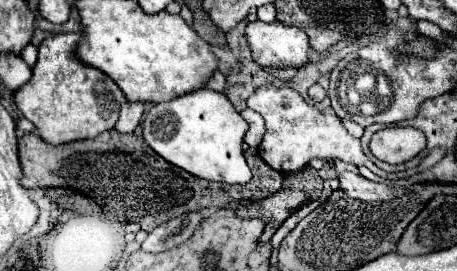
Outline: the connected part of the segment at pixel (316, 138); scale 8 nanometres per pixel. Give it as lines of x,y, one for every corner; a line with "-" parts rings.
264,84
264,86
256,88
256,92
248,98
248,108
256,110
266,122
266,134
258,146
258,152
262,156
262,160
276,172
282,172
282,174
298,172
304,166
308,166
310,160
320,158
320,160
344,160
346,164
366,166
380,178
390,180
400,178
398,173
384,172
374,162
370,162
360,150
360,140
346,132
346,128
342,126
338,116
322,114
318,108
308,104
292,88
286,88
286,86
274,88
272,84

